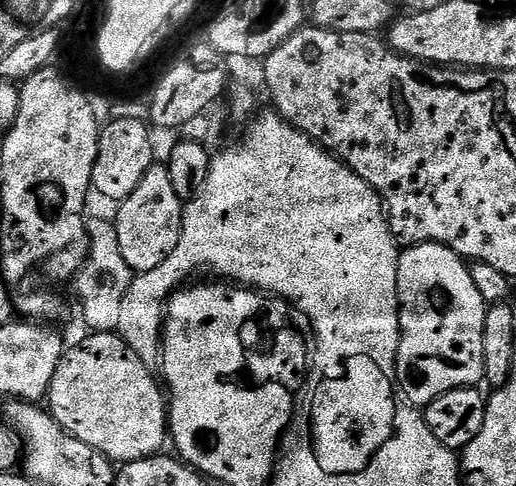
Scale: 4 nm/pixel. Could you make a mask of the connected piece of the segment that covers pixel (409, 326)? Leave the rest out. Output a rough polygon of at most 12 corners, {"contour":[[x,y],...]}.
{"contour":[[442,244],[397,257],[399,392],[485,379],[487,305]]}

